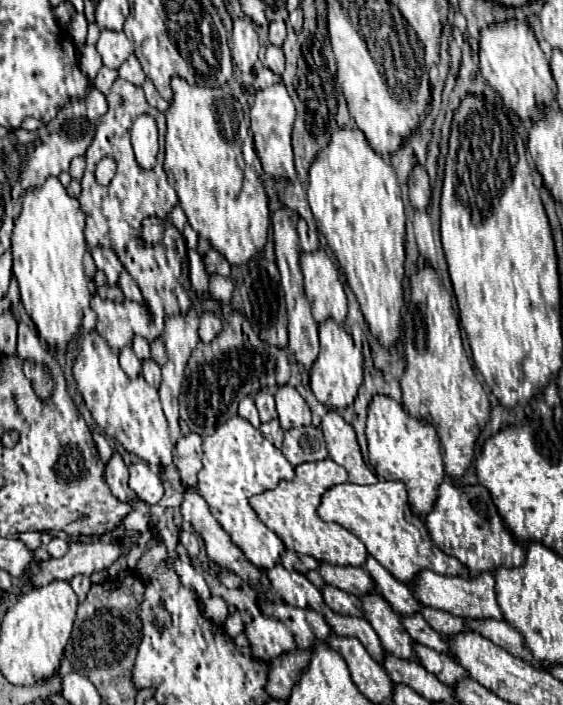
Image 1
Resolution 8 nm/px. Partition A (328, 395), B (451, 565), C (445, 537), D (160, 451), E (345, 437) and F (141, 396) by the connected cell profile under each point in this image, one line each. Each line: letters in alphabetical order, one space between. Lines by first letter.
A
B
C
D F
E

